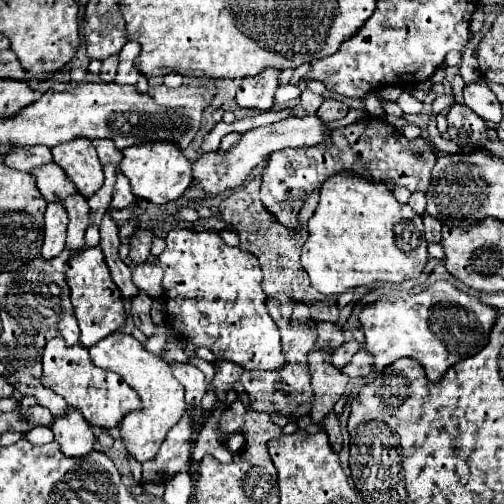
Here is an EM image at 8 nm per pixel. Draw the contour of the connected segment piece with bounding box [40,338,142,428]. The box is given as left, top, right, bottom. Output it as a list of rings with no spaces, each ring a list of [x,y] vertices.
[[[52,338],[44,346],[42,358],[44,358],[42,360],[44,376],[40,378],[40,382],[44,386],[52,388],[56,394],[60,394],[68,402],[68,406],[78,408],[88,424],[102,426],[102,428],[114,428],[120,424],[120,420],[128,412],[140,410],[142,402],[140,402],[138,394],[118,374],[94,366],[94,362],[90,360],[88,348],[84,348],[80,344],[66,346],[62,342],[62,338]]]

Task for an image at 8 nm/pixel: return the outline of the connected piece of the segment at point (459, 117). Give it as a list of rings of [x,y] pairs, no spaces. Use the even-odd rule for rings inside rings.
[[[454,104],[452,110],[446,114],[446,118],[448,118],[450,140],[462,146],[464,152],[468,152],[472,144],[488,140],[486,122],[478,114],[470,112],[464,104]]]

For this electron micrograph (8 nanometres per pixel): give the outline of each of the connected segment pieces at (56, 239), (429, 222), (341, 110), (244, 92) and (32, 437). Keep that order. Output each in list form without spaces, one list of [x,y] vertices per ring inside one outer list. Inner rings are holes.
[[[50,202],[46,208],[46,222],[44,222],[44,246],[42,246],[44,258],[54,258],[64,250],[66,228],[68,228],[66,208],[58,206],[58,202]]]
[[[424,214],[424,228],[426,228],[426,240],[428,242],[440,242],[440,228],[442,222],[438,222],[434,216]]]
[[[328,98],[328,100],[322,102],[322,106],[320,106],[320,110],[318,110],[318,116],[320,116],[322,120],[326,120],[326,122],[332,122],[332,120],[344,118],[348,112],[349,108],[342,100],[332,100],[332,98]]]
[[[266,68],[258,76],[242,78],[240,90],[236,94],[238,106],[254,108],[254,110],[270,110],[274,106],[274,94],[280,86],[278,76],[280,76],[280,70]]]
[[[36,426],[34,430],[30,430],[30,434],[26,434],[26,440],[30,440],[32,444],[48,444],[48,442],[52,442],[54,440],[54,434],[52,434],[52,430],[46,426]]]

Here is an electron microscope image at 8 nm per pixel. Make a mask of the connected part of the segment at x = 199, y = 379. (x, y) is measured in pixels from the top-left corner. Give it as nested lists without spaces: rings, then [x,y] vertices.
[[[172,362],[170,368],[172,368],[176,380],[186,390],[186,404],[188,406],[198,406],[202,396],[206,394],[206,378],[204,378],[204,374],[198,368],[194,368],[194,366],[186,364],[186,362]]]

